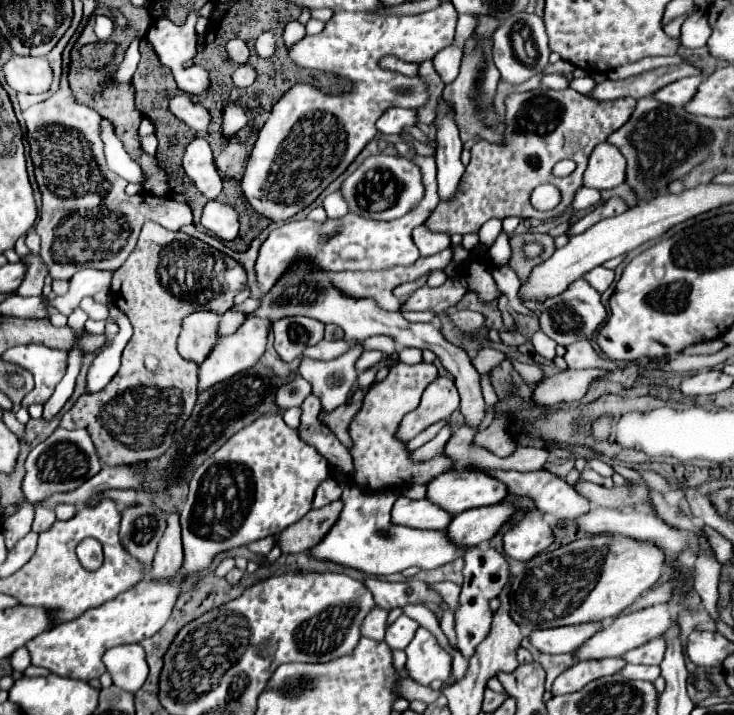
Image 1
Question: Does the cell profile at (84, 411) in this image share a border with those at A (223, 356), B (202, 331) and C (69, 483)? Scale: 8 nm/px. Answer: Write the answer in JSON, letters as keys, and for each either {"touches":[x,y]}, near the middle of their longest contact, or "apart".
{"A":{"touches":[197,379]},"B":{"touches":[180,332]},"C":{"touches":[90,437]}}

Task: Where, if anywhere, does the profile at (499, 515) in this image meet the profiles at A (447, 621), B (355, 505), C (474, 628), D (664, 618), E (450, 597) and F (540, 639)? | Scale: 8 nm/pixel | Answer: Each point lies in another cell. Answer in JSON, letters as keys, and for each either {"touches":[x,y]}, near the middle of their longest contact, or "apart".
{"A":"apart","B":{"touches":[452,540]},"C":{"touches":[475,545]},"D":"apart","E":"apart","F":"apart"}

